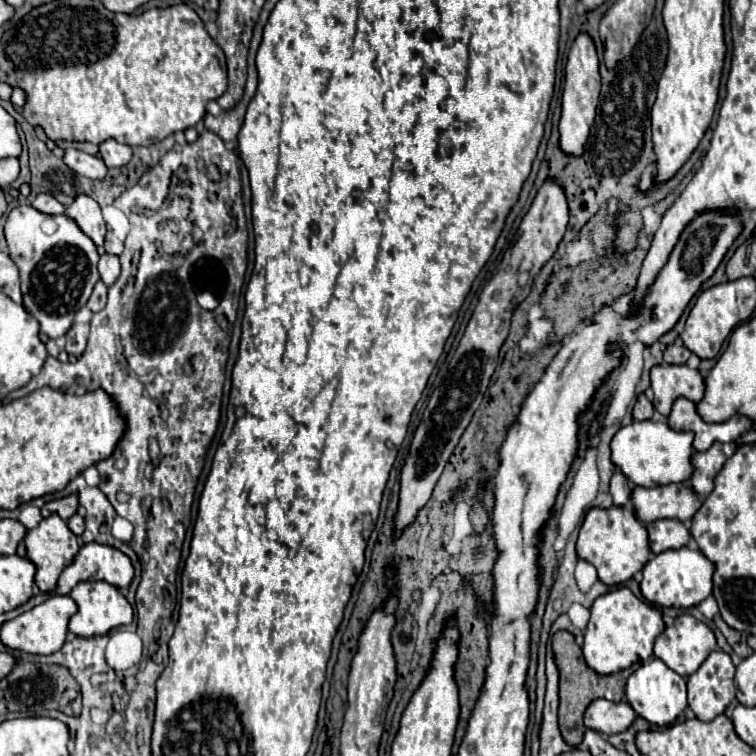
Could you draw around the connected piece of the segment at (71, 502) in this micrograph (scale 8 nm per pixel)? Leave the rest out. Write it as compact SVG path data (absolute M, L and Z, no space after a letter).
M69 494L65 498L47 502L41 508L41 515L43 518L47 518L51 514L59 514L63 520L69 520L77 512L77 506L79 506L79 496L77 494Z

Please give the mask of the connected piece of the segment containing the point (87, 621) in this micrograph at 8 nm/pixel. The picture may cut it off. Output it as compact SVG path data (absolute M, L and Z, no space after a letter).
M79 582L69 596L77 604L77 612L69 620L69 632L75 636L103 636L113 628L127 626L133 622L131 604L115 586L107 582Z

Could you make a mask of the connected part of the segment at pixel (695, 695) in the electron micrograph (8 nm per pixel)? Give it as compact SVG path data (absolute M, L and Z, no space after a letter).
M715 650L707 656L701 668L689 676L689 708L699 720L713 720L715 716L723 714L731 700L735 699L735 671L731 656L723 650Z

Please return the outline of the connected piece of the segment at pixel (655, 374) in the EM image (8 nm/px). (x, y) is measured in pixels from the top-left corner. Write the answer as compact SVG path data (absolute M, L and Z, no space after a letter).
M659 364L651 368L651 388L655 392L653 406L663 416L669 416L675 398L683 396L691 402L699 402L705 392L705 382L697 370L671 364Z

